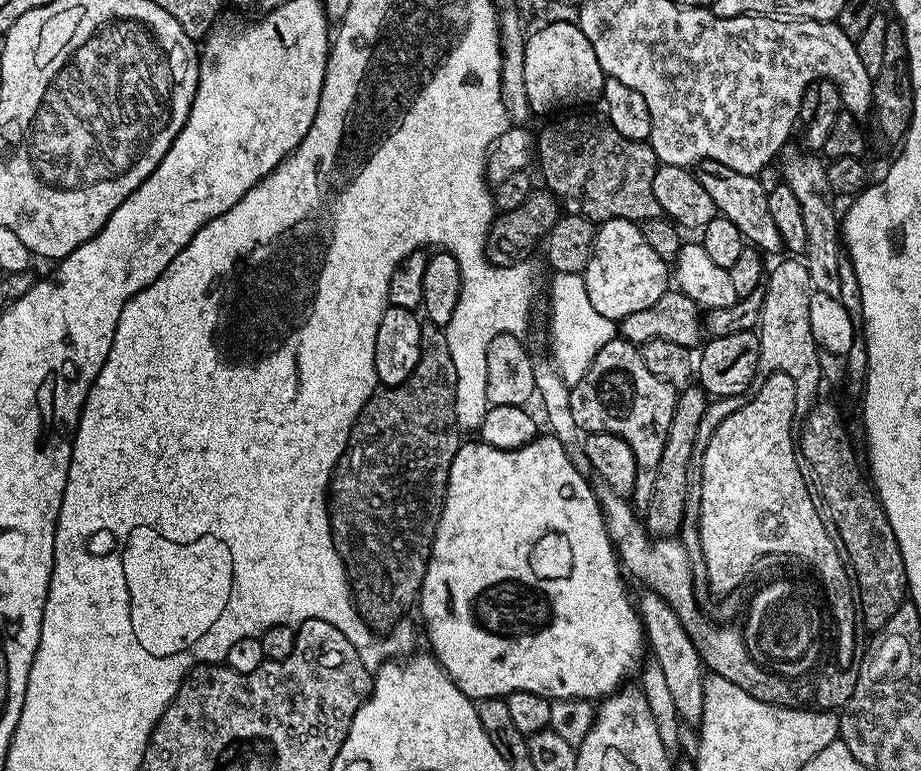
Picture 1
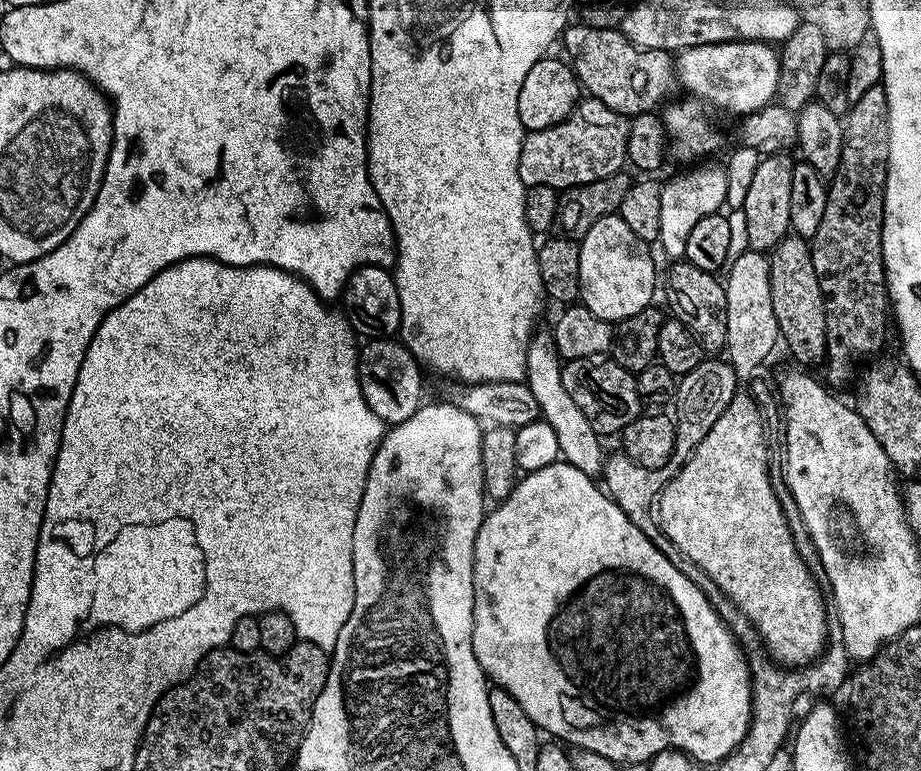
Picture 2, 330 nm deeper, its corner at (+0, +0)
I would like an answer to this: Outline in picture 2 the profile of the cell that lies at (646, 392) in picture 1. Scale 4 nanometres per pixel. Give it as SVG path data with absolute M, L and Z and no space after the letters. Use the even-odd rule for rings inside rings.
M593 358L591 360L570 360L562 367L562 383L570 398L574 398L578 410L590 418L590 426L601 434L619 434L630 422L641 415L642 401L636 389L636 377L627 372L612 358Z

